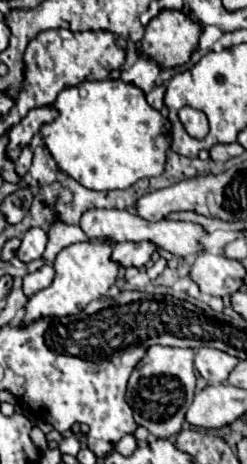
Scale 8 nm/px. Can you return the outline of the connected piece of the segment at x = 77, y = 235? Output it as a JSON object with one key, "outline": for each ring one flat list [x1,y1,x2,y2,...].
{"outline":[[54,216,52,226,48,230,48,246,44,258,52,264,56,254,74,242,90,242,90,238,80,230,80,226,68,226,66,222,60,222,60,218]]}

